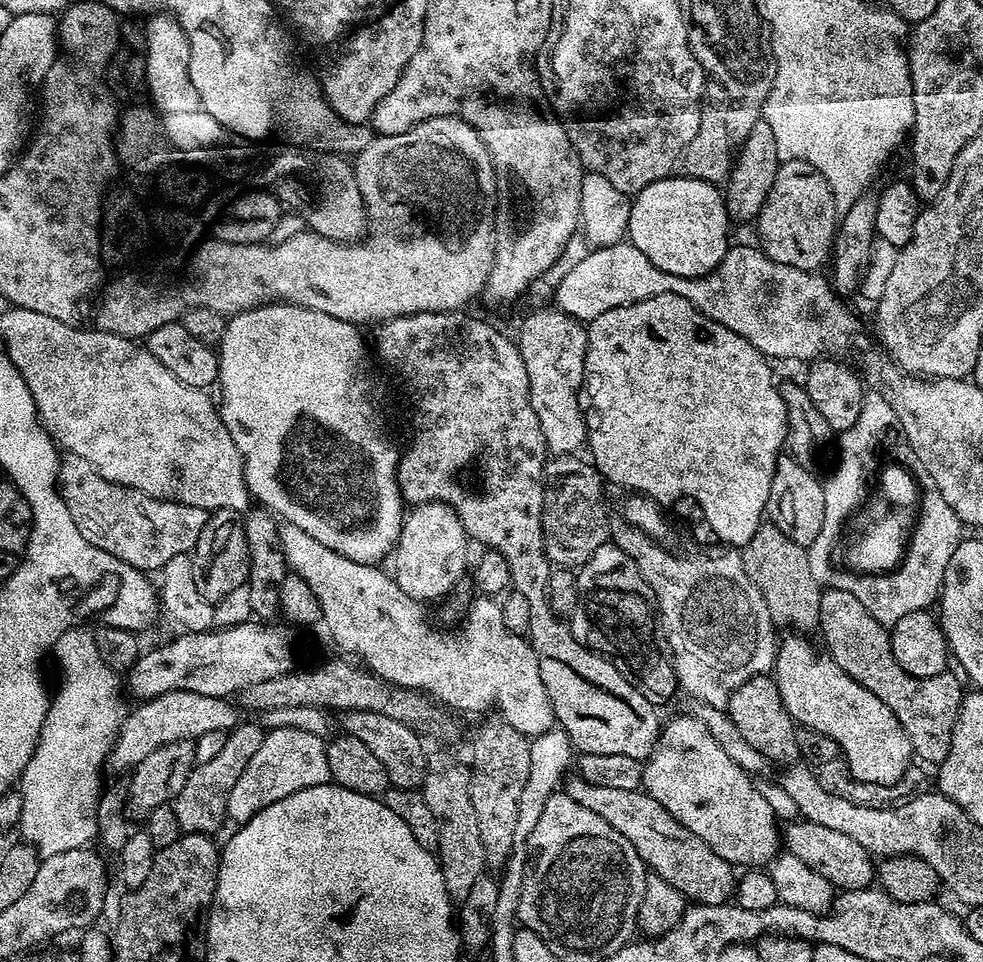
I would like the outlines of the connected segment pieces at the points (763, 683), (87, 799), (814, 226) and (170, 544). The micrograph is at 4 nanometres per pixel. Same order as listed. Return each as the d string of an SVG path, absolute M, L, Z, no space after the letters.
M771 675L756 676L734 690L726 711L734 726L738 726L738 734L742 734L742 738L746 738L746 742L750 742L750 746L754 746L769 765L791 766L801 759L795 742L797 725L786 706L782 706L782 694L778 694L778 686Z
M81 626L66 630L66 634L62 634L62 638L58 638L54 649L54 657L56 656L56 664L60 667L60 689L51 693L48 702L48 713L46 714L46 722L42 726L42 734L36 743L34 754L30 758L30 762L26 766L26 770L20 775L18 781L18 791L22 798L22 814L20 815L19 835L22 837L23 843L31 846L35 851L39 852L41 857L53 856L54 854L62 854L62 850L74 850L75 848L83 848L89 843L88 840L97 835L96 827L96 807L100 801L102 791L102 783L100 784L100 771L105 770L106 761L111 754L112 744L115 742L116 735L119 732L120 724L126 715L126 707L124 708L124 700L120 697L120 688L122 692L122 680L118 677L117 669L112 668L102 658L102 654L98 654L98 646L96 645L96 633L91 627Z
M783 161L754 227L759 247L774 263L807 272L823 269L834 251L838 231L838 209L830 182L810 162Z
M64 452L59 457L60 470L58 473L58 491L60 497L66 502L66 510L70 510L70 518L74 518L74 526L98 550L106 550L114 558L134 566L145 574L159 573L174 558L183 552L191 553L192 547L198 542L198 534L202 534L202 526L206 526L209 513L203 508L177 504L175 500L159 500L139 492L133 488L127 488L121 484L110 482L86 462L86 458L78 458L78 454Z

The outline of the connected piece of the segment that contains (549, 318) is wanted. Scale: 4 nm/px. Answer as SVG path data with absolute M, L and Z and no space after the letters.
M550 308L532 313L518 335L522 362L526 362L526 378L530 382L530 402L542 426L544 445L549 453L566 456L579 453L588 439L584 421L582 389L588 349L588 330L581 321L567 316L559 309Z

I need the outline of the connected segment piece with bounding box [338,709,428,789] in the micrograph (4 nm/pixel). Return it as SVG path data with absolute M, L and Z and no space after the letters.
M348 710L348 711L341 711L339 713L340 716L340 722L338 718L338 724L340 727L340 724L345 733L347 735L353 736L354 738L358 738L358 742L362 742L371 750L374 755L378 757L378 762L382 762L382 766L386 766L386 774L388 775L388 782L391 787L394 788L414 788L414 789L419 789L421 785L423 785L424 782L424 775L426 774L426 762L428 761L428 752L426 751L426 747L424 748L424 744L422 741L420 741L420 732L417 731L415 728L411 728L410 726L406 726L406 722L398 722L395 720L395 718L390 718L390 714L374 714L374 710Z

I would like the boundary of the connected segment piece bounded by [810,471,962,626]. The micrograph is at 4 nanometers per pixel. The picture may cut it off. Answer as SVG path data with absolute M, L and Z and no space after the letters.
M921 471L918 476L922 495L919 500L918 519L910 532L907 549L903 561L895 571L883 575L859 575L851 570L839 572L832 563L834 557L828 552L828 544L824 544L824 535L820 532L820 544L812 544L810 553L812 573L817 582L824 588L846 590L846 594L854 594L870 614L880 624L891 626L898 618L906 618L906 614L914 614L931 609L940 599L940 590L944 586L944 575L954 550L958 550L962 539L962 525L958 514L946 506L946 498L938 494L938 486L934 486L934 478Z

